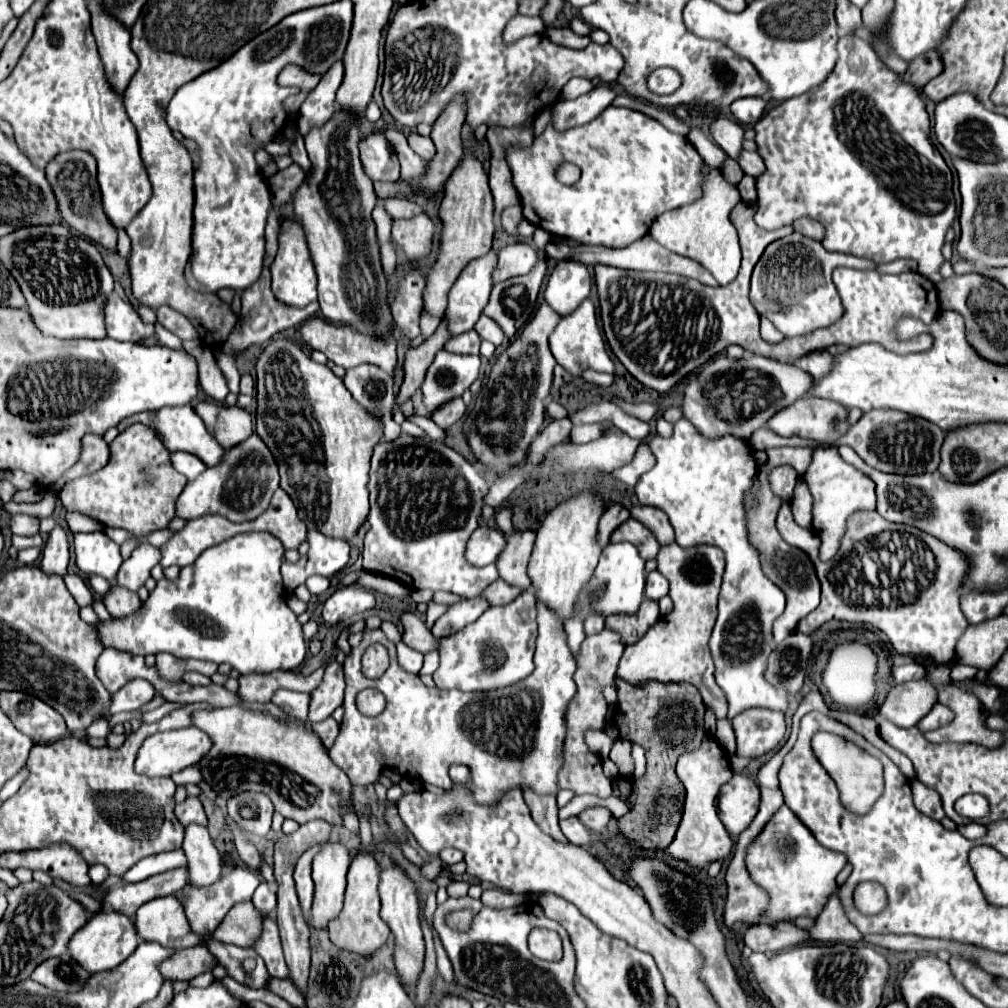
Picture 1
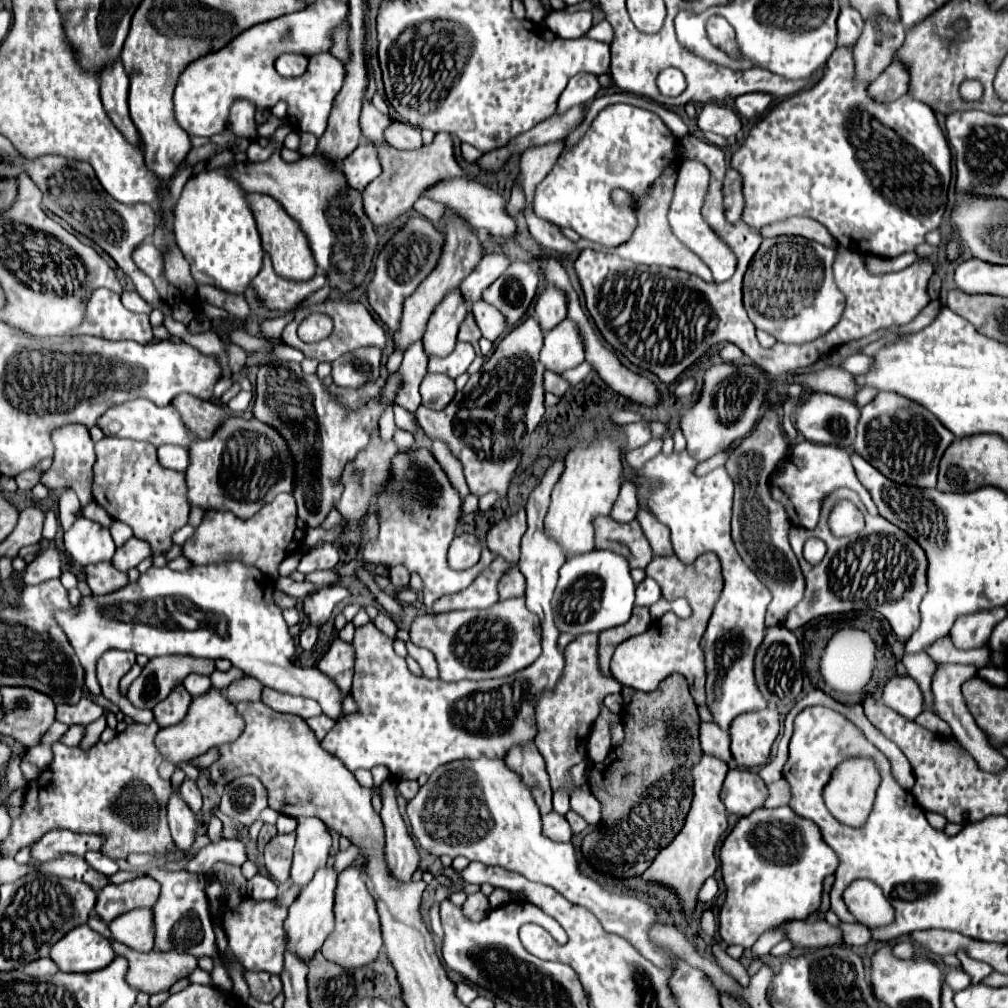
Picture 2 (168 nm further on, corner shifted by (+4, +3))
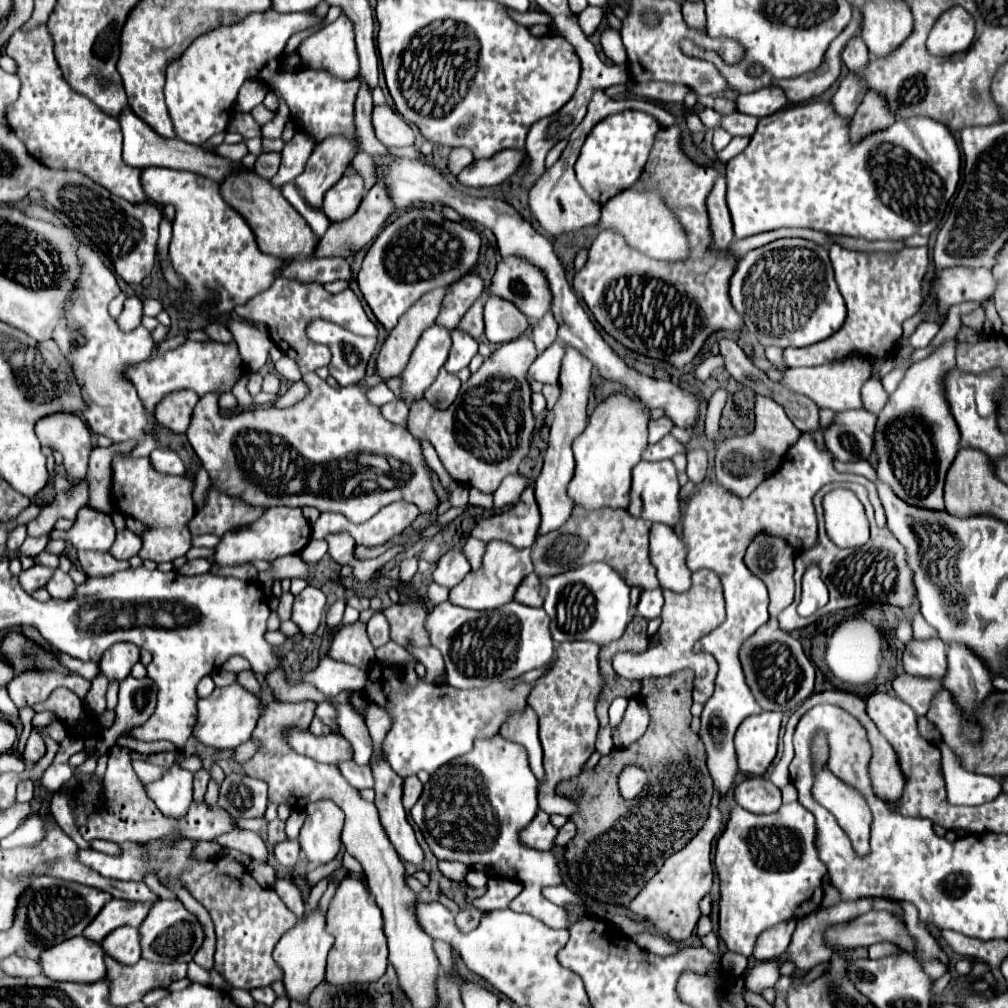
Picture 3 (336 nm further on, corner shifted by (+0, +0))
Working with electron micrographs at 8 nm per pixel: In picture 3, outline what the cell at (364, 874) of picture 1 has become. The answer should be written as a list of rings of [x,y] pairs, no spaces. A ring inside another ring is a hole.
[[[347,874],[333,896],[327,910],[327,930],[335,936],[335,944],[327,956],[327,982],[329,984],[365,984],[375,982],[387,968],[387,942],[383,934],[383,918],[367,886],[355,876]]]

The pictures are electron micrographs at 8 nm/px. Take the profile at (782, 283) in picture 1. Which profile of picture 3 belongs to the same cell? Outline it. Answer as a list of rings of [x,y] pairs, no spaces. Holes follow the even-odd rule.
[[[781,238],[767,246],[747,252],[735,268],[729,286],[729,296],[735,310],[743,316],[747,332],[763,346],[767,344],[779,348],[811,346],[815,342],[829,338],[845,322],[845,302],[833,278],[829,252],[827,248],[803,238]]]

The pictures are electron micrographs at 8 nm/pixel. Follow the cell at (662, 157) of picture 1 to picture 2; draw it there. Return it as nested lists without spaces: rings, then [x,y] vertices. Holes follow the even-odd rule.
[[[609,105],[605,107],[593,121],[591,129],[585,133],[585,137],[575,145],[571,151],[563,151],[558,160],[558,175],[547,175],[537,191],[535,191],[535,213],[541,219],[553,221],[559,227],[571,227],[581,237],[597,241],[605,247],[617,247],[625,243],[637,223],[635,211],[631,207],[617,207],[611,201],[613,189],[625,189],[633,193],[635,197],[641,197],[649,185],[657,179],[657,175],[665,169],[675,165],[677,159],[677,139],[675,135],[665,127],[665,123],[659,119],[659,115],[633,107],[633,105]]]

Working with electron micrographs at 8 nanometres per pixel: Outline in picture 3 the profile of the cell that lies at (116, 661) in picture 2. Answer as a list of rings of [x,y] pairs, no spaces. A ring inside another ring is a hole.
[[[123,642],[123,644],[115,644],[113,648],[109,648],[103,654],[99,666],[109,682],[121,682],[125,680],[125,676],[131,674],[131,668],[135,662],[139,662],[139,648]]]

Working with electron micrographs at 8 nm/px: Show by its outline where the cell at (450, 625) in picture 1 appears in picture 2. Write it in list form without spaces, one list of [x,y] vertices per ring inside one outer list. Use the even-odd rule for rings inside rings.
[[[495,557],[491,565],[477,575],[477,581],[473,581],[467,589],[445,595],[433,603],[433,613],[445,613],[445,611],[455,611],[455,609],[487,609],[491,607],[497,599],[497,583],[501,575],[513,567],[509,561],[503,557]]]

